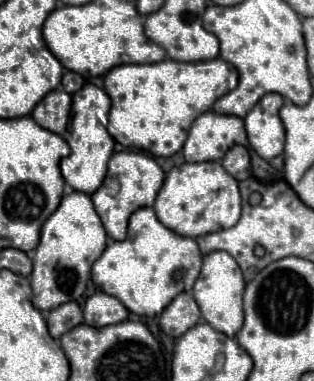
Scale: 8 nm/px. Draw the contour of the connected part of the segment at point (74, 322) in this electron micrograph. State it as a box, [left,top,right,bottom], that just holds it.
[47,301,83,339]

